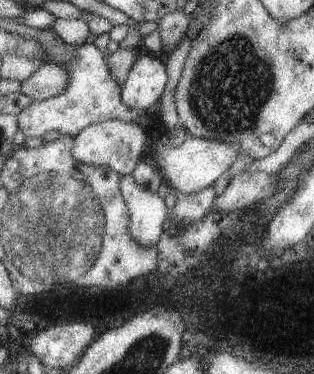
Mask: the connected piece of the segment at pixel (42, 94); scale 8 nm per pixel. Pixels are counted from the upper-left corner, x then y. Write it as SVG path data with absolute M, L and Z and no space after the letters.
M45 61L32 74L32 78L22 83L20 92L27 94L34 101L42 101L62 94L66 90L68 82L70 82L70 76L68 76L66 68Z

